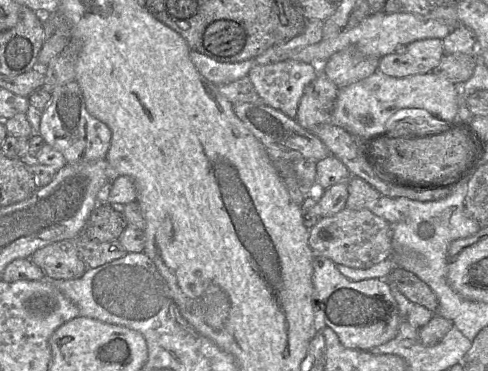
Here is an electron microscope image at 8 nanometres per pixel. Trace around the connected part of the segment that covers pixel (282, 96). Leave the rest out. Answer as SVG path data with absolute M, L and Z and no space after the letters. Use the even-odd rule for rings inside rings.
M284 60L267 65L254 64L247 76L263 103L295 119L305 87L319 71L319 65Z

